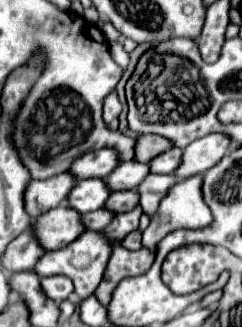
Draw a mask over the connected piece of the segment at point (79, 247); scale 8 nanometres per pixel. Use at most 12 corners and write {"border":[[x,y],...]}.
{"border":[[87,231],[57,251],[43,253],[39,277],[67,275],[75,293],[93,295],[111,245]]}

